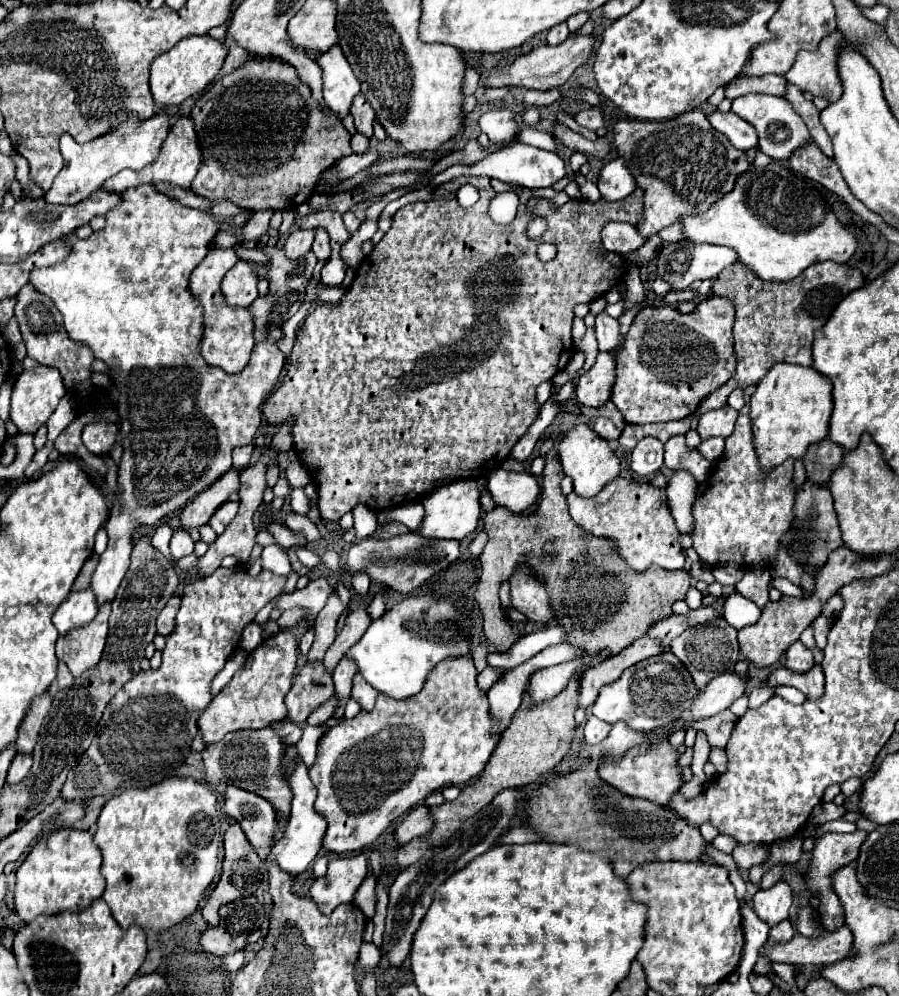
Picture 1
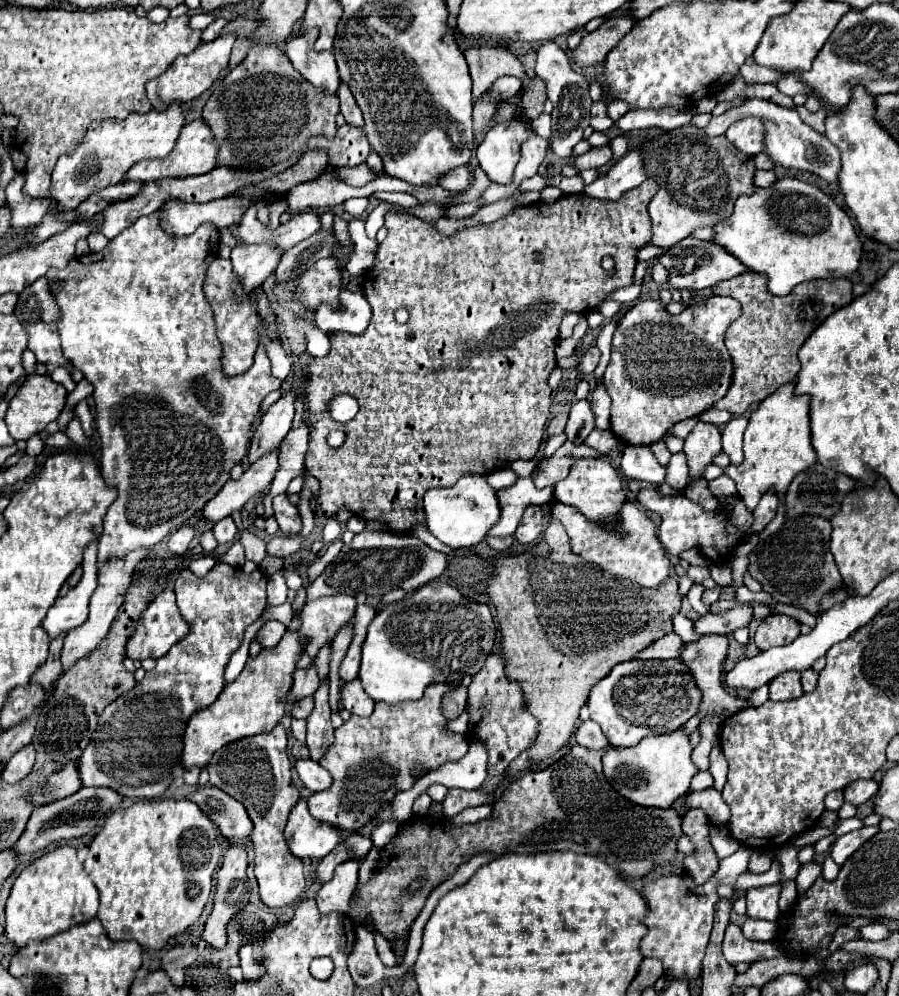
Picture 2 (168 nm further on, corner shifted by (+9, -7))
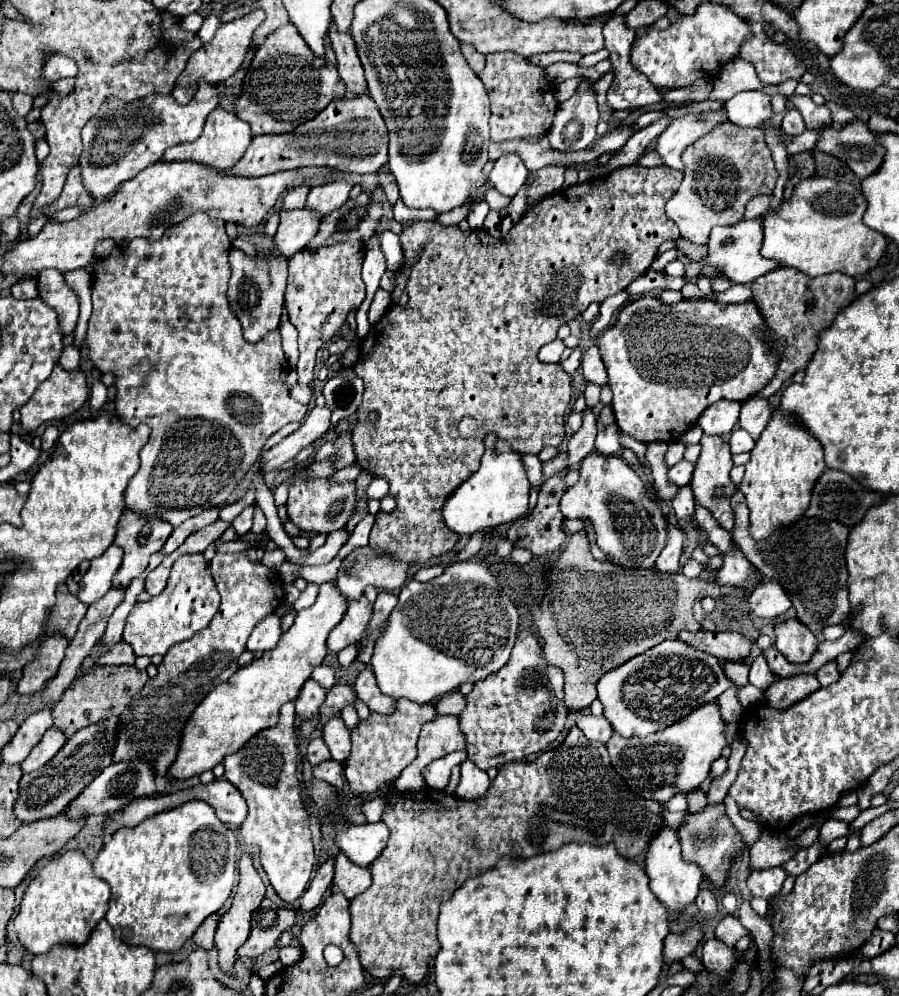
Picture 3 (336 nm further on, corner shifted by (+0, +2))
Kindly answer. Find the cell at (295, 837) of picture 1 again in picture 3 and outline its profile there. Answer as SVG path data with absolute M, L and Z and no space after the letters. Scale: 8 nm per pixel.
M330 821L334 843L346 853L356 865L370 867L372 861L382 853L388 841L388 827L378 823L348 823L348 821Z

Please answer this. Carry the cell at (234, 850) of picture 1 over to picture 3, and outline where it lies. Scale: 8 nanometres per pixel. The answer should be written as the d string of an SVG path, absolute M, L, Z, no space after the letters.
M242 855L240 863L238 863L238 873L240 873L240 883L238 883L238 891L236 895L232 897L232 907L222 915L220 923L218 923L218 929L216 929L216 949L218 949L218 961L220 961L220 969L224 973L232 973L232 965L236 961L236 949L248 939L250 935L250 917L252 917L252 911L260 905L260 901L264 899L264 883L260 879L260 875L256 873L254 869L254 863L250 859L250 855Z

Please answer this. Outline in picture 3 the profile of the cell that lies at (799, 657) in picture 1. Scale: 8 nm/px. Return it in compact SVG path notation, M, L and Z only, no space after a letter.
M798 673L798 675L790 675L790 677L778 679L764 693L764 697L766 697L766 703L770 707L786 709L786 707L798 703L800 699L808 697L816 689L820 689L820 683L818 683L818 679L814 675L810 675L810 673Z

